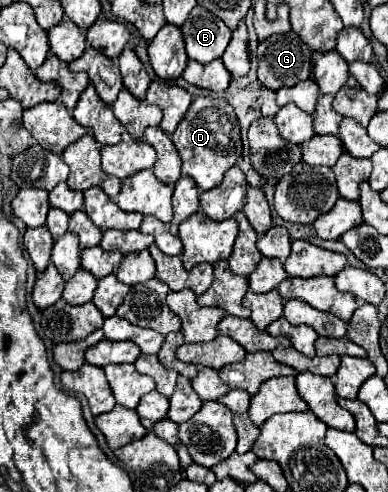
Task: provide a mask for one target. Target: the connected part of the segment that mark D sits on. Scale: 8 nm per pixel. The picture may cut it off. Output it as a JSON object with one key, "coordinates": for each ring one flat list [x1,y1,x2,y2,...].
{"coordinates":[[197,97,171,139,183,161,183,175,191,177,201,191,217,187,223,181,225,171,231,169,243,153,237,117,233,113,233,107,221,97]]}

